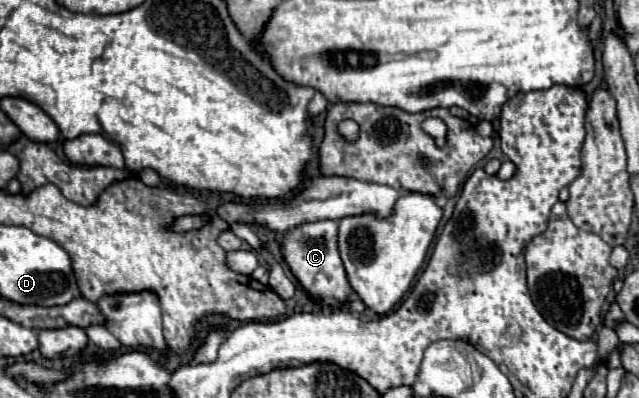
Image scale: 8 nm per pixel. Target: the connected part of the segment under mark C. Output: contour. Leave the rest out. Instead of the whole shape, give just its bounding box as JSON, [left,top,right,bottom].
[281,220,353,308]

